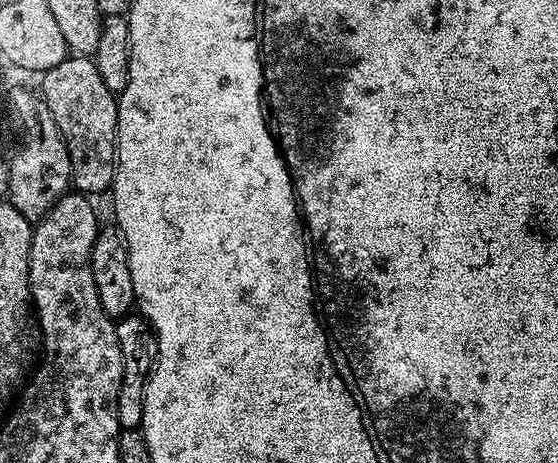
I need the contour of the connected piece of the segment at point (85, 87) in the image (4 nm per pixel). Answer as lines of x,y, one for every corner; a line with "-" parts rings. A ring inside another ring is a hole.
67,55
63,61
56,63
56,67
46,70
41,74
42,89
40,88
40,96
45,101
48,111
52,111
52,119
56,119
56,127
60,131
60,135
66,144
66,150
70,156
70,179
73,188
83,195
91,195
93,193
105,193
114,184
114,162
116,160
116,142
118,140
118,99
115,93
109,89
104,83
104,79
100,79
100,71
94,66
93,60
86,55

